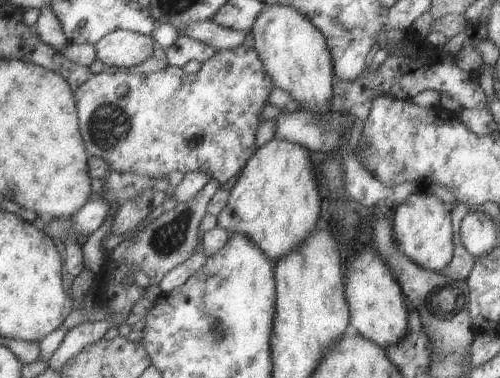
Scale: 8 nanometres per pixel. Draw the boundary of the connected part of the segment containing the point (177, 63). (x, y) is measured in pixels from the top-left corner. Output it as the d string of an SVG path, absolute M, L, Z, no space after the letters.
M181 35L178 36L172 46L163 49L168 65L177 68L182 68L184 64L187 64L189 60L193 60L193 58L203 63L217 52L216 48L204 42L199 42L189 37L182 37Z

